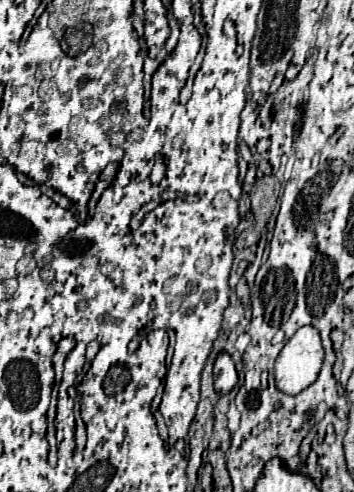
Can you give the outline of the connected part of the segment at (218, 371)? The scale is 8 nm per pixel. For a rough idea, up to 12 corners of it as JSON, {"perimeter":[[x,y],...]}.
{"perimeter":[[220,354],[214,364],[214,388],[228,394],[238,384],[230,354]]}

